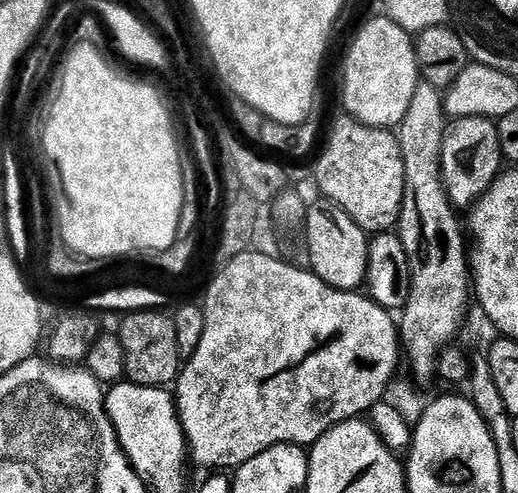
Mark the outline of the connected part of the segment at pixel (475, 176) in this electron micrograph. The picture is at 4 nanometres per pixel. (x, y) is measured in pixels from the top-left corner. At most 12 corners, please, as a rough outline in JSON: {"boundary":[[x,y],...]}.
{"boundary":[[487,117],[453,120],[440,170],[457,210],[502,172],[500,131]]}

